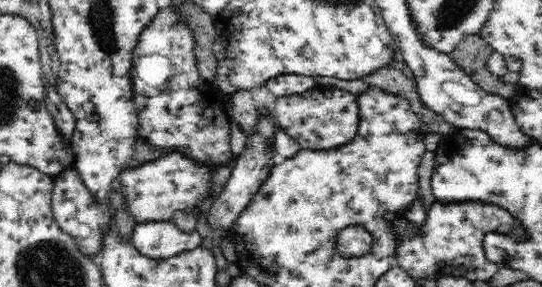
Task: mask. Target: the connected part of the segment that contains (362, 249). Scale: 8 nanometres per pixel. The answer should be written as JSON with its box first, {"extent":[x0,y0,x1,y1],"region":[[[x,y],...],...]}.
{"extent":[334,225,374,258],"region":[[[349,225],[336,236],[334,248],[342,258],[359,258],[371,250],[374,242],[370,232],[363,225]]]}

